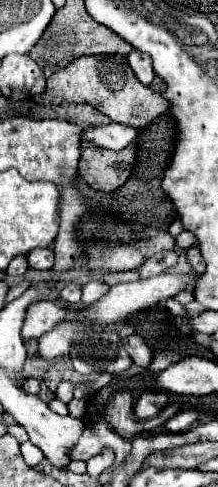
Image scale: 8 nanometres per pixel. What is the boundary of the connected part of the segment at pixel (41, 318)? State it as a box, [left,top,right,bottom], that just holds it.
[21,300,67,340]

